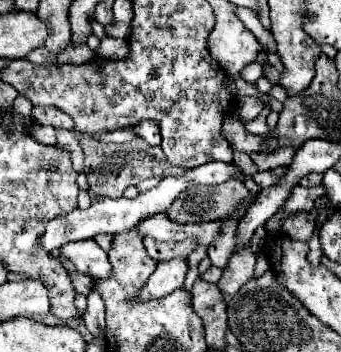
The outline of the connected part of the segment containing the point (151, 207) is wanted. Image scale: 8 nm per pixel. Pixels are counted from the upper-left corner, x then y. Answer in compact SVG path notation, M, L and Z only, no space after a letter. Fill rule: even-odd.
M211 161L207 165L199 165L199 167L187 169L181 175L165 177L165 179L161 179L161 183L157 187L153 187L153 189L149 189L145 193L139 193L135 199L125 199L125 197L119 197L119 199L101 199L101 201L93 201L89 209L75 207L71 213L59 215L59 217L55 217L55 219L49 221L45 233L41 235L41 247L47 253L51 253L53 249L59 249L65 243L91 239L97 233L111 233L111 235L115 235L115 233L133 229L139 221L143 221L143 217L153 217L153 215L159 215L159 213L165 215L167 209L171 207L171 203L179 197L179 193L187 191L189 187L195 187L195 185L219 185L219 183L235 177L237 171L239 171L239 167L233 165L233 163Z

